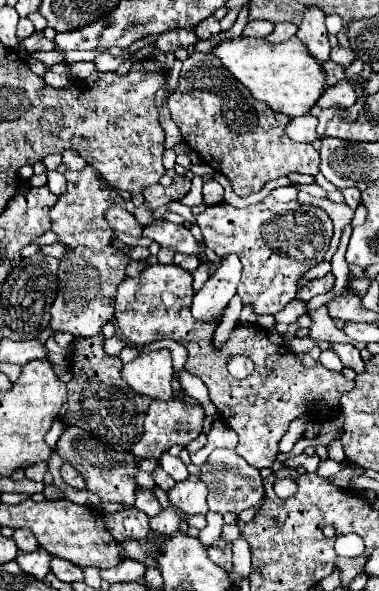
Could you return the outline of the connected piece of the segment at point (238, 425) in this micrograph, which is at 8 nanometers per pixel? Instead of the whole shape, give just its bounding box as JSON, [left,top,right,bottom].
[115,264,355,468]

